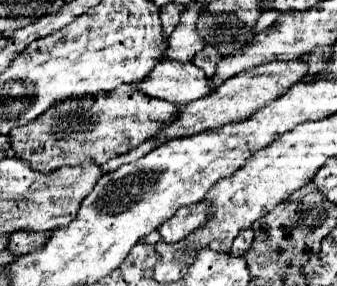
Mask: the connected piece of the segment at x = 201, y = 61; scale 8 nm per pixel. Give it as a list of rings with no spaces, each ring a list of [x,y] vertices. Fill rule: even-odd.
[[[207,44],[202,52],[198,52],[198,54],[194,56],[194,60],[192,60],[192,62],[194,62],[194,65],[198,68],[202,68],[208,78],[211,78],[216,73],[218,60],[221,59],[222,56],[216,48],[210,44]]]

